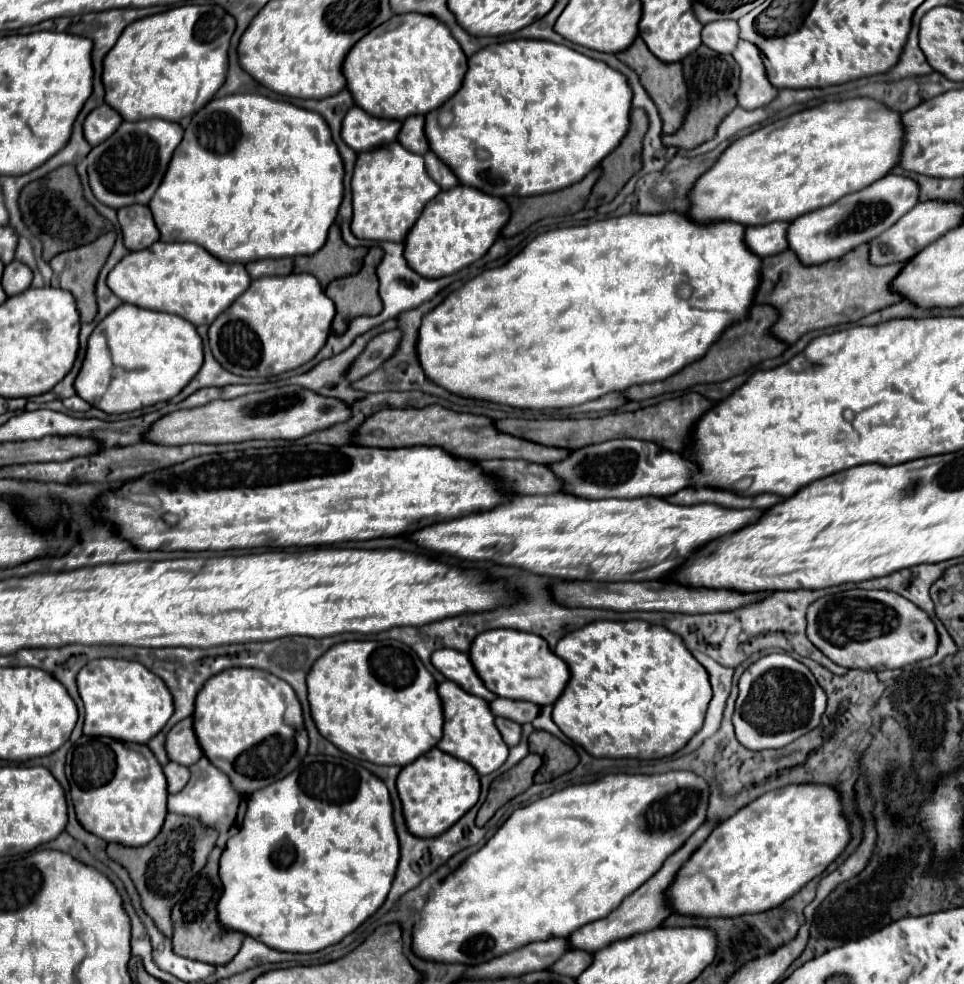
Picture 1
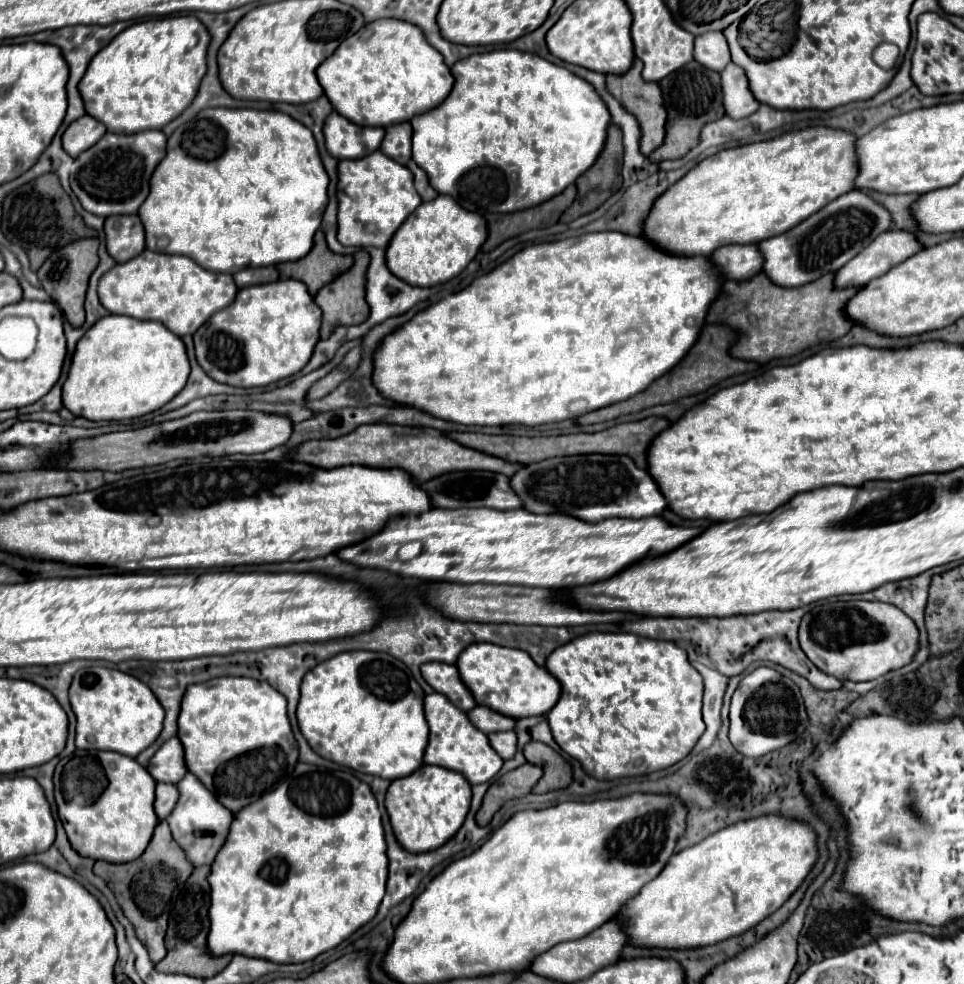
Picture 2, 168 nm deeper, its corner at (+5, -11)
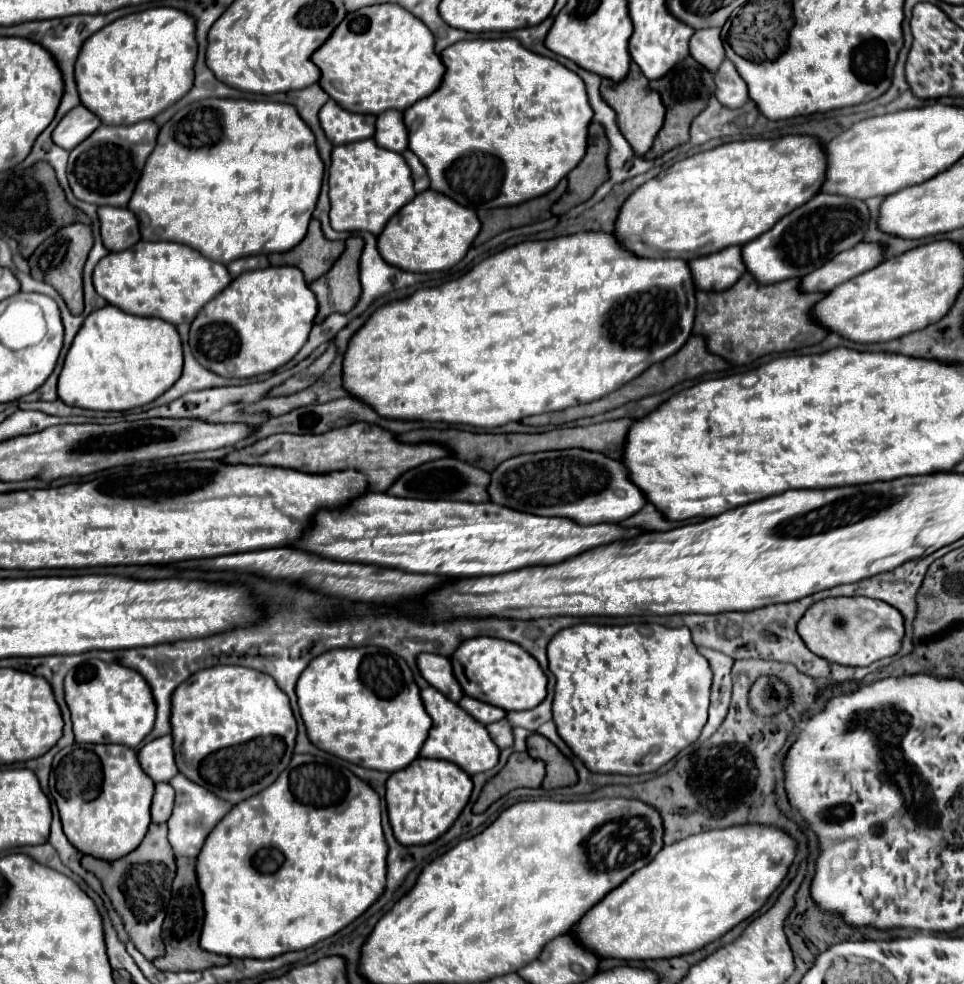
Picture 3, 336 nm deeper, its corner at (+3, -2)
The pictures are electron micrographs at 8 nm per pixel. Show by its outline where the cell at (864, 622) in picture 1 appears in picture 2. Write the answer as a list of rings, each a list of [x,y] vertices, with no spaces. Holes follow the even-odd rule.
[[[822,601],[800,623],[800,647],[824,673],[840,681],[872,681],[908,665],[918,651],[918,629],[898,607],[878,601]]]

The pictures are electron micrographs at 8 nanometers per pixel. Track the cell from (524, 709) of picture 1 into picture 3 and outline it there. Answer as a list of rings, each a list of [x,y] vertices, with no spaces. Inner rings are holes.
[[[464,696],[458,704],[460,704],[460,708],[464,708],[472,718],[476,718],[478,722],[482,722],[484,726],[488,726],[492,722],[498,722],[498,720],[502,720],[506,716],[506,712],[500,710],[498,706],[492,706],[492,704],[474,700],[470,696]]]

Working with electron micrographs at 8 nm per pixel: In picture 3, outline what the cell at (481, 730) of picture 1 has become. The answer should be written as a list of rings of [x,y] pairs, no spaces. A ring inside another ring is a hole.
[[[428,686],[426,690],[422,690],[422,702],[424,702],[426,712],[432,718],[432,728],[428,732],[428,738],[422,746],[422,750],[420,750],[420,756],[454,762],[462,770],[466,770],[470,776],[474,776],[478,772],[492,770],[498,764],[500,750],[492,742],[484,724],[476,722],[470,714],[466,714],[456,702],[452,702],[444,694],[440,694],[440,690],[436,690],[434,686]]]

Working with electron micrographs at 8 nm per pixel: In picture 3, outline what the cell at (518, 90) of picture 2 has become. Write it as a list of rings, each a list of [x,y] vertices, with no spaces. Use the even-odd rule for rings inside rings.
[[[498,38],[498,40],[462,40],[452,46],[448,46],[442,52],[442,62],[446,66],[444,82],[442,86],[432,92],[430,96],[422,98],[420,102],[412,104],[408,110],[404,110],[404,124],[410,134],[410,150],[424,162],[428,176],[430,176],[430,188],[436,192],[442,192],[456,200],[462,206],[480,210],[480,208],[500,208],[500,206],[516,206],[526,200],[538,198],[542,194],[548,194],[556,188],[556,184],[578,166],[578,162],[586,154],[586,138],[588,138],[588,124],[592,120],[592,108],[588,106],[588,94],[584,90],[584,82],[578,74],[572,74],[568,68],[564,68],[560,62],[544,58],[540,54],[534,54],[526,50],[518,40],[514,38]]]

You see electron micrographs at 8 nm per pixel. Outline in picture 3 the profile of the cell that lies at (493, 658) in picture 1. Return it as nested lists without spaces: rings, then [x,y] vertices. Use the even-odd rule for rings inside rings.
[[[480,636],[464,640],[456,654],[452,654],[452,666],[456,680],[466,696],[494,704],[502,710],[530,710],[546,698],[548,676],[542,672],[536,658],[532,658],[516,642]]]

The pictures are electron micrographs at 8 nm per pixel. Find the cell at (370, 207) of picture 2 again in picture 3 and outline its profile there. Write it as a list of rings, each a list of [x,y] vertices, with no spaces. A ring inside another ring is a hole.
[[[372,138],[368,142],[356,142],[356,146],[336,146],[332,150],[328,184],[332,204],[330,222],[338,232],[366,230],[378,236],[400,206],[416,196],[406,160],[396,152],[380,148]]]

